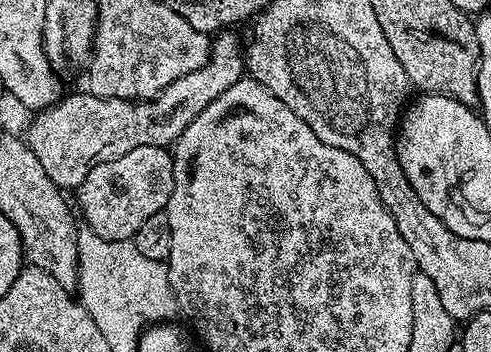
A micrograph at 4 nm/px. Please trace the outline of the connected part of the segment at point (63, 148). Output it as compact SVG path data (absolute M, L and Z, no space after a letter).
M221 32L212 39L209 59L195 72L181 76L153 98L134 100L131 98L100 98L88 92L66 93L61 101L48 109L34 113L29 126L27 141L35 160L43 164L43 172L62 191L73 192L87 172L107 160L119 160L135 148L148 146L172 147L179 136L231 84L235 84L246 73L247 58L243 53L243 42L233 32Z

